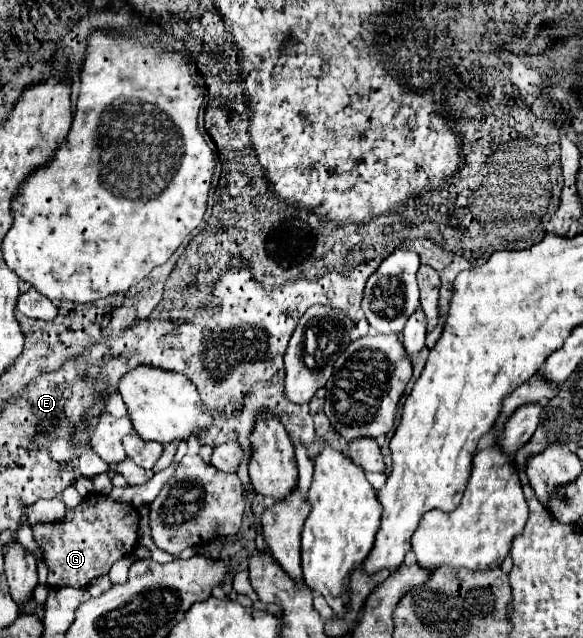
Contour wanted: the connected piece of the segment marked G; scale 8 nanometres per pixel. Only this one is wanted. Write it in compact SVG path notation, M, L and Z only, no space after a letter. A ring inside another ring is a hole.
M90 493L74 509L66 509L66 517L58 525L32 525L34 539L44 553L48 565L48 587L84 589L92 579L106 575L114 561L130 555L138 543L138 509L118 503L106 495Z

